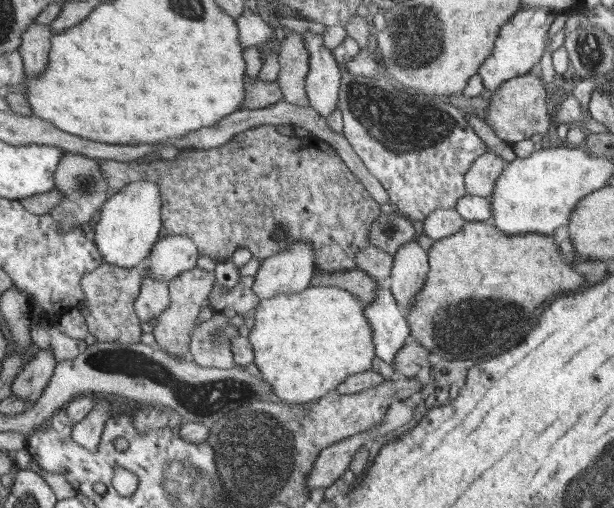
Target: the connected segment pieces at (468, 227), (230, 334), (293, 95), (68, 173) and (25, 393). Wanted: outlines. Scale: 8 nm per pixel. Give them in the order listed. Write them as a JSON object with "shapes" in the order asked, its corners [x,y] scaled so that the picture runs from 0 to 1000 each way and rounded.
{"shapes":[[[[757,435],[754,451],[736,465],[710,472],[697,496],[699,539],[692,561],[673,602],[661,610],[669,650],[669,667],[681,671],[692,687],[715,697],[730,711],[792,709],[792,701],[811,701],[821,693],[821,677],[831,685],[850,673],[866,646],[876,638],[876,602],[893,587],[945,567],[954,547],[948,518],[925,516],[912,500],[910,484],[897,463],[876,459],[824,461],[801,437]]],[[[350,616],[340,630],[318,640],[308,703],[329,724],[373,728],[386,722],[376,669],[388,659],[388,644],[371,636],[368,618]]],[[[467,61],[454,93],[456,138],[451,161],[463,183],[463,197],[482,209],[502,211],[505,195],[495,177],[495,157],[502,142],[502,100],[490,67]]],[[[107,297],[91,339],[91,370],[103,382],[103,396],[83,413],[81,423],[96,441],[101,459],[121,447],[137,445],[150,429],[150,421],[179,388],[176,384],[176,352],[171,348],[163,315],[143,311],[137,303],[117,303]]],[[[77,685],[55,687],[52,709],[37,720],[20,756],[20,774],[29,785],[57,793],[86,740],[93,711]]]]}

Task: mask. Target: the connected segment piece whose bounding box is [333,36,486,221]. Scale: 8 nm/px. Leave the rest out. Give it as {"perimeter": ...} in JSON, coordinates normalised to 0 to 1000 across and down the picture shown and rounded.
{"perimeter":[[[568,71],[542,98],[557,138],[549,209],[559,228],[559,266],[565,276],[567,303],[575,313],[585,313],[596,327],[596,335],[619,356],[635,388],[635,402],[650,421],[669,433],[689,435],[710,411],[741,409],[746,394],[762,382],[757,343],[769,333],[779,307],[792,299],[792,283],[756,240],[754,220],[735,207],[726,193],[689,183],[674,183],[674,189],[661,185],[668,179],[651,171],[625,140],[609,150],[575,148],[564,140],[560,122],[570,122],[585,104],[591,102],[583,85]]]}

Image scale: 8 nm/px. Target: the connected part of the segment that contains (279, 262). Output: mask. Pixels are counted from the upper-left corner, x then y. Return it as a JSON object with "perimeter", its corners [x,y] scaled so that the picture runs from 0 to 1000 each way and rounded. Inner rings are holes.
{"perimeter":[[[500,472],[484,474],[469,490],[425,514],[410,571],[420,587],[448,579],[482,579],[507,563],[515,535],[515,502]]]}

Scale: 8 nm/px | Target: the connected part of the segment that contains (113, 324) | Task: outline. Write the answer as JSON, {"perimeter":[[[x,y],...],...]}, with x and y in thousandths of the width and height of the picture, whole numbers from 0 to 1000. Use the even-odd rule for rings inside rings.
{"perimeter":[[[173,518],[150,535],[138,539],[132,565],[138,573],[140,591],[135,604],[147,606],[138,622],[145,656],[156,661],[158,673],[195,675],[217,679],[228,669],[228,630],[218,614],[218,591],[228,571],[228,535],[225,528],[199,528]]]}

